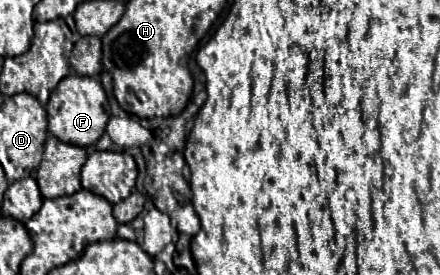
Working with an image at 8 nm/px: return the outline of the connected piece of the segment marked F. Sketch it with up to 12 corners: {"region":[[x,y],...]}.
{"region":[[62,78],[46,112],[58,140],[94,146],[110,120],[102,84]]}

